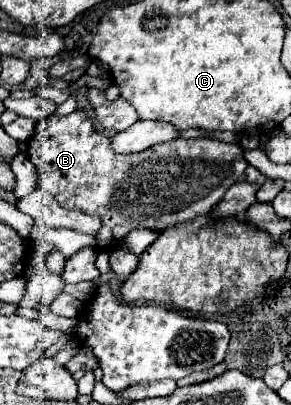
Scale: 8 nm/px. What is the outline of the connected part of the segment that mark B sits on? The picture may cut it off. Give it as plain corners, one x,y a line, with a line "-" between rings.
74,110
68,116
52,114
36,124
36,134
28,140
28,158
38,174
38,188
52,192
56,202
64,208
82,208
90,216
98,216
102,220
102,228
96,234
98,250
114,250
122,244
122,240
136,228
148,228
154,232
162,232
168,226
194,220
200,214
208,214
212,206
216,206
226,190
240,180
248,162
242,156
242,148
238,144
226,144
210,138
176,138
164,144
156,144
148,148
148,152
138,154
116,154
110,144
112,138
96,132
94,122
86,116
84,110

